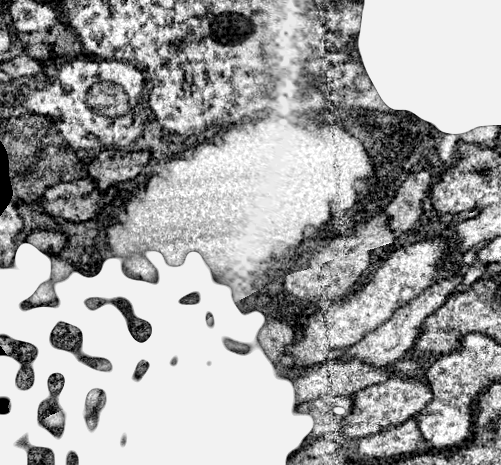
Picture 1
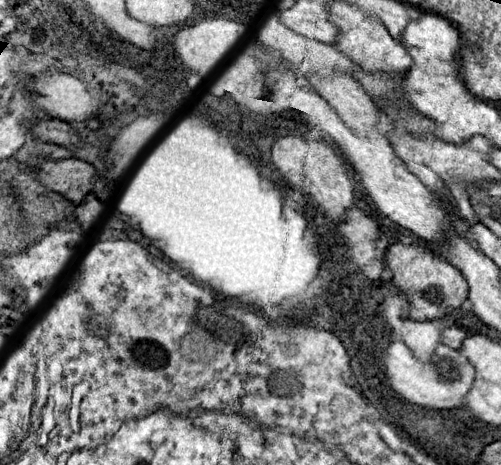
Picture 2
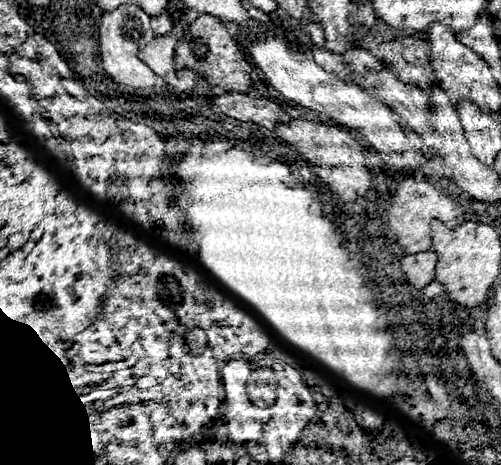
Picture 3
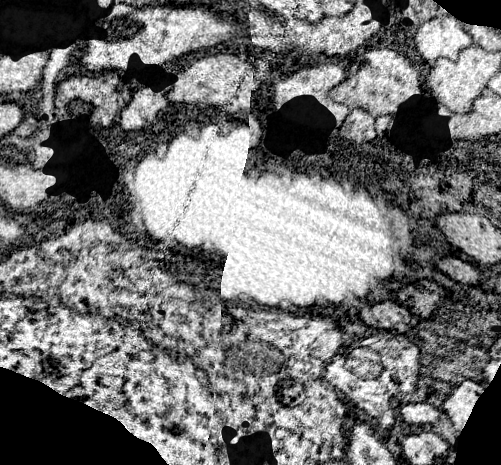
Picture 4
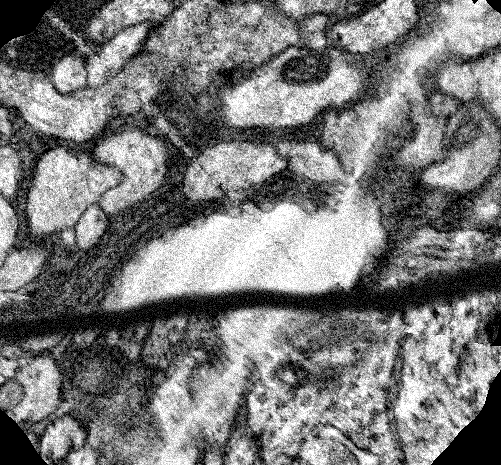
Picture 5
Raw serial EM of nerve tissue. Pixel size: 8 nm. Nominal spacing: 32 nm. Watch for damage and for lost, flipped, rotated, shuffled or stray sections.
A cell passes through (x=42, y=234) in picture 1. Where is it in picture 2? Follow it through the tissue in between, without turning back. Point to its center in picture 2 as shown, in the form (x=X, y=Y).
(x=55, y=130)

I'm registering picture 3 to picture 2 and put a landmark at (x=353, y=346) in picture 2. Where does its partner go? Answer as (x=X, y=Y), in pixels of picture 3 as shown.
(x=151, y=121)

